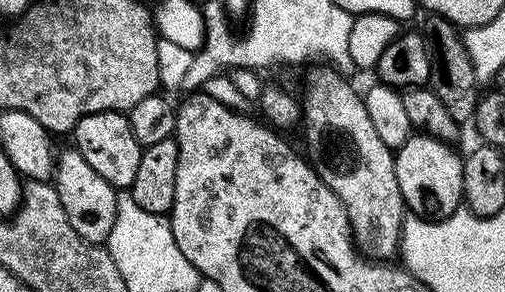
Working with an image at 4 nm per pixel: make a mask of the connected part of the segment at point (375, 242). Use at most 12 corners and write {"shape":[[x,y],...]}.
{"shape":[[314,65],[308,113],[330,113],[358,143],[360,167],[332,193],[354,246],[399,254],[406,202],[394,151],[347,76]]}

